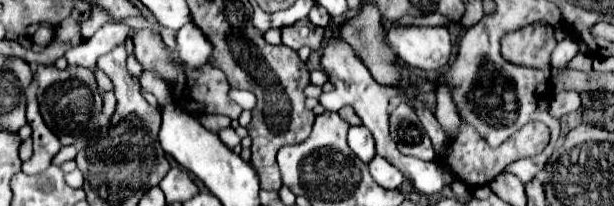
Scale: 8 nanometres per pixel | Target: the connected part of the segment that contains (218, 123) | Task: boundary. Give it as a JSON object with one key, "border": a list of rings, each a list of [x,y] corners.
{"border":[[[202,114],[202,116],[198,116],[198,120],[200,120],[200,124],[202,124],[202,126],[206,126],[206,128],[208,128],[208,130],[212,130],[212,132],[216,132],[216,130],[220,130],[220,128],[230,126],[230,118],[228,118],[228,116]]]}

